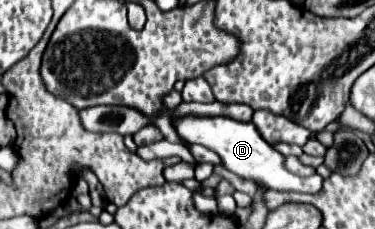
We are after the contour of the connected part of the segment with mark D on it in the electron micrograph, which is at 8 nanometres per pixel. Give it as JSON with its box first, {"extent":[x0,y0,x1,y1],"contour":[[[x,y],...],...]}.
{"extent":[172,116,324,194],"contour":[[[186,116],[186,118],[174,120],[172,124],[176,126],[178,136],[182,140],[210,148],[212,152],[216,152],[222,158],[224,168],[238,174],[240,178],[256,182],[260,188],[278,190],[278,192],[308,192],[308,194],[316,194],[322,190],[322,182],[324,182],[322,176],[312,174],[312,176],[304,178],[304,176],[292,174],[284,164],[284,156],[278,150],[274,150],[272,144],[262,140],[262,136],[258,134],[258,130],[252,122],[238,122],[232,118],[224,118],[224,116],[216,116],[216,118]]]}

